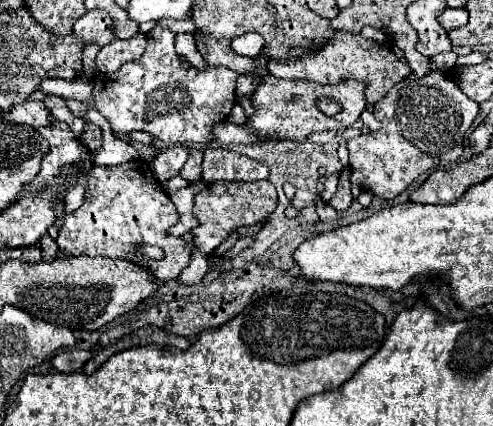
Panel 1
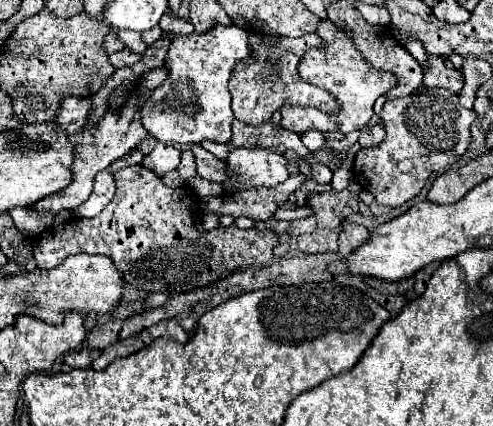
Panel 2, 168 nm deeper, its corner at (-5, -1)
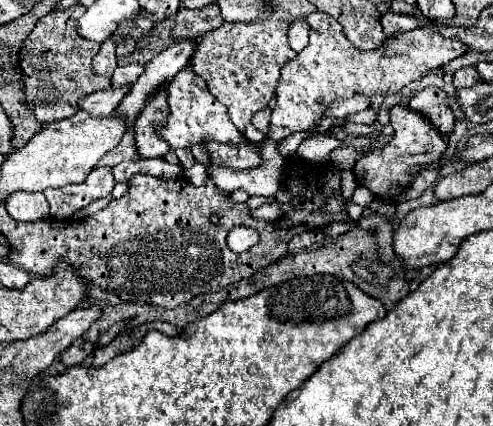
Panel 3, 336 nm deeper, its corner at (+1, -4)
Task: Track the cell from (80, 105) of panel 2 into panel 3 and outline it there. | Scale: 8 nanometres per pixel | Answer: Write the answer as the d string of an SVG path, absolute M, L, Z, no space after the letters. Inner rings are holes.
M110 86L110 88L98 90L80 102L80 110L86 110L94 116L108 116L118 108L118 104L128 92L130 92L130 86L122 86L122 88Z

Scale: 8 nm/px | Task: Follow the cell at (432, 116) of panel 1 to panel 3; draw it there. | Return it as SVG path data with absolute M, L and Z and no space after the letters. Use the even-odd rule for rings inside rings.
M394 106L390 110L390 124L394 128L392 140L384 148L376 148L360 158L354 166L354 176L360 186L366 186L374 196L394 200L398 198L410 184L408 184L408 168L416 168L416 164L436 162L444 156L448 148L448 140L440 140L440 132L428 128L420 116L408 112L406 106Z

